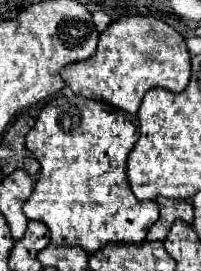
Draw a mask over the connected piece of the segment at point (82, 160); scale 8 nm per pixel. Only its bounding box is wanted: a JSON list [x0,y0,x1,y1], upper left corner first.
[23,95,159,255]

